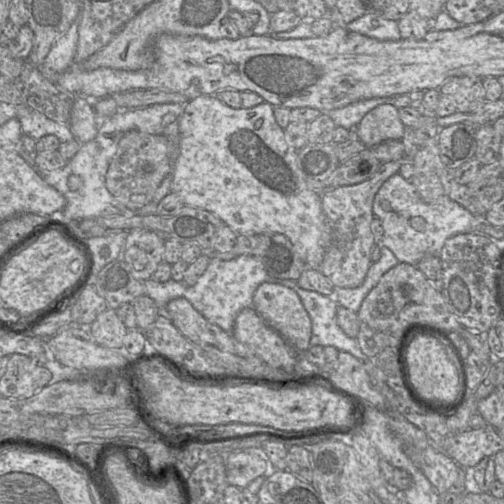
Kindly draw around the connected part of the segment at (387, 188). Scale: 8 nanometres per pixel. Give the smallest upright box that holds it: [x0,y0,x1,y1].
[373,173,484,265]

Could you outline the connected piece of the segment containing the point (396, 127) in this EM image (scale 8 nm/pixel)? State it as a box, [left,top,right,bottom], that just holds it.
[358,104,406,148]

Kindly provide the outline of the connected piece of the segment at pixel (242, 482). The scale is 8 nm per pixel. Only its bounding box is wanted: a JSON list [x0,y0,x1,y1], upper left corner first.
[225,451,275,489]

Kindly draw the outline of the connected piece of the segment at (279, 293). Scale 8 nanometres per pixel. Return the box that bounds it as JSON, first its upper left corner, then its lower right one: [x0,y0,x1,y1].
[252,283,311,351]

